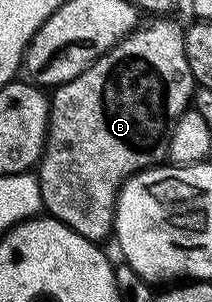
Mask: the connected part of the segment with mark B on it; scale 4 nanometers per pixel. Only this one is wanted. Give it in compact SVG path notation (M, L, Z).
M154 19L151 25L143 24L134 30L129 37L112 46L100 59L96 59L76 79L57 86L50 97L50 122L46 132L46 146L42 152L42 160L36 166L36 176L40 183L40 195L42 196L43 210L49 216L55 217L60 223L64 223L76 235L84 235L84 239L95 243L102 243L114 231L114 208L118 205L118 192L122 190L122 184L130 177L135 177L144 169L153 169L165 162L170 155L170 136L174 130L174 124L180 119L180 115L191 108L196 97L196 82L192 75L192 67L188 67L188 55L184 40L184 29L180 24L170 21L174 19Z

